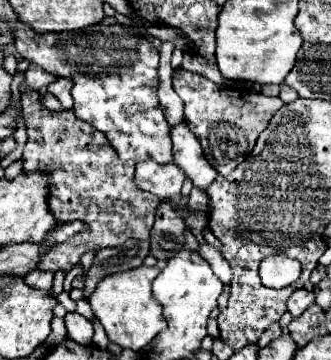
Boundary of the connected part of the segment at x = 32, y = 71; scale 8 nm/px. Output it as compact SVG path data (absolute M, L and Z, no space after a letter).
M29 64L27 72L25 72L25 84L31 86L31 88L37 88L37 90L43 88L43 86L49 86L49 84L55 82L55 80L57 80L55 74L49 74L49 72L45 72L43 68L33 66L33 64Z

